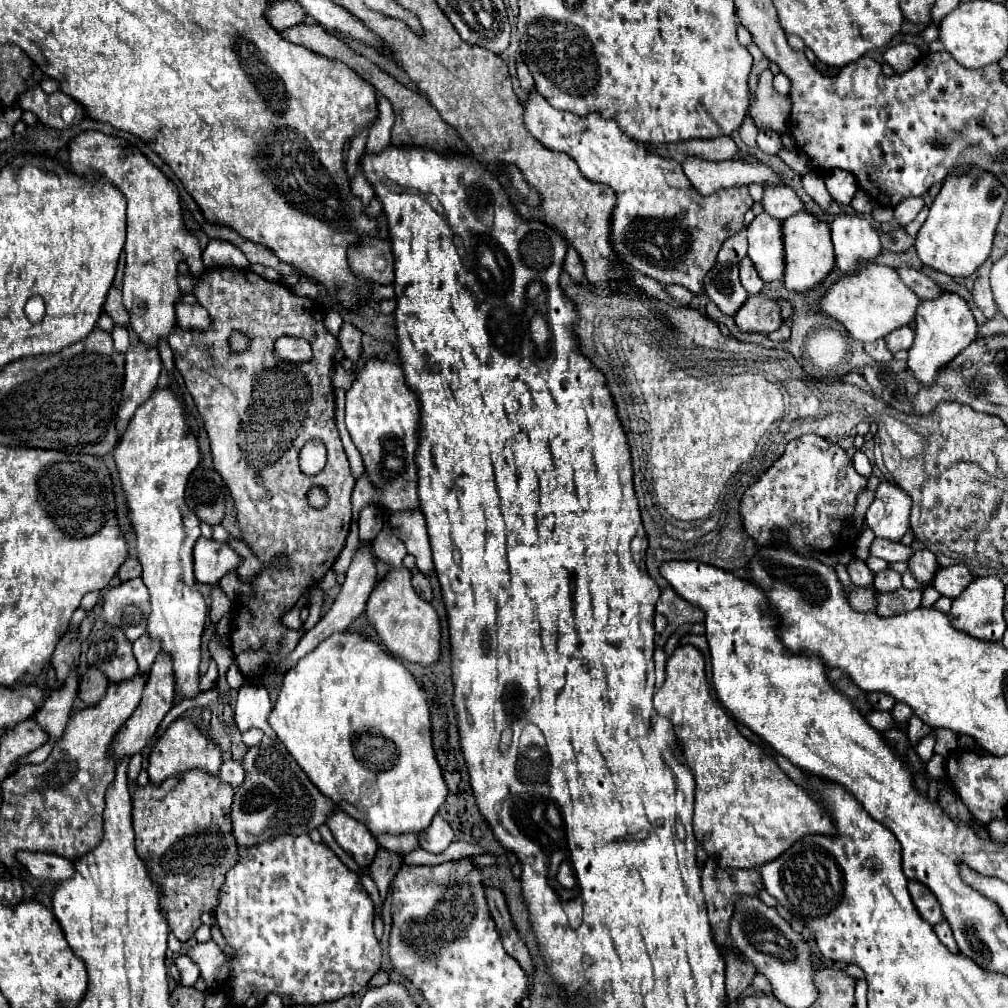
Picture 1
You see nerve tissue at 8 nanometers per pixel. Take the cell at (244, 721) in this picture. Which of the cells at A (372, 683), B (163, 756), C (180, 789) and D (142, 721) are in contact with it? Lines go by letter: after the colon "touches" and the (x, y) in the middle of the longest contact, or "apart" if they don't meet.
A: touches (269, 722)
B: apart
C: apart
D: apart

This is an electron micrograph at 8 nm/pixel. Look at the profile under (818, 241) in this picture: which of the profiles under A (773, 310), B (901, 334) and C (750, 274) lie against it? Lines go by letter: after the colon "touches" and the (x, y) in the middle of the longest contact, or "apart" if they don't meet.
A: apart
B: apart
C: apart

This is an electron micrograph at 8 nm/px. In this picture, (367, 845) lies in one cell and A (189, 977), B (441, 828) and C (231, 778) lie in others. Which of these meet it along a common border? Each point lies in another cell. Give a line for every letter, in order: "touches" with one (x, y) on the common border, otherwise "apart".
A: apart
B: apart
C: apart

